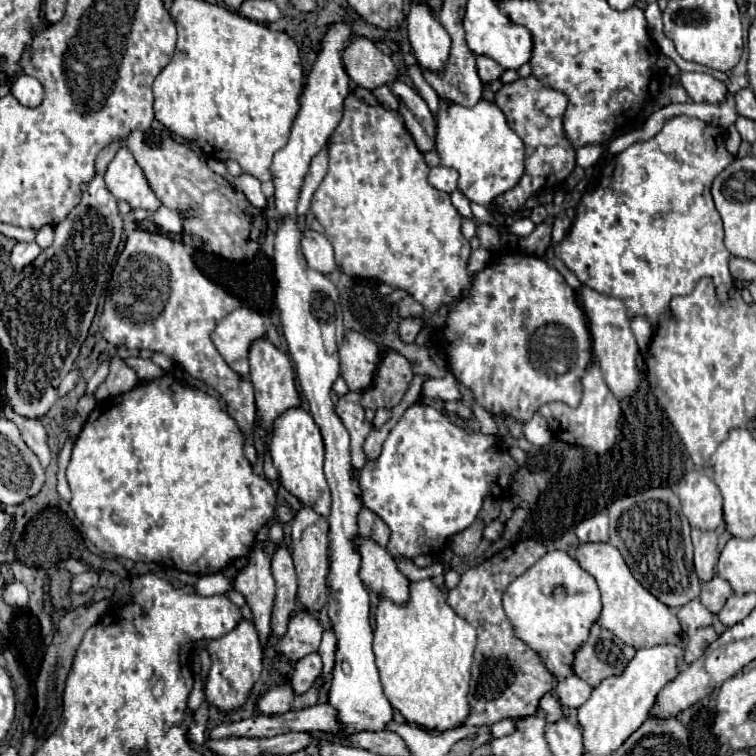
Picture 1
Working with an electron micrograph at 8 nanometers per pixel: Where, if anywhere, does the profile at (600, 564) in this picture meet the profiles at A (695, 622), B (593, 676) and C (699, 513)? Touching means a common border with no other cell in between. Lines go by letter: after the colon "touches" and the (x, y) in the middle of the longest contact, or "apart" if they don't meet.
A: touches (679, 620)
B: touches (616, 636)
C: apart

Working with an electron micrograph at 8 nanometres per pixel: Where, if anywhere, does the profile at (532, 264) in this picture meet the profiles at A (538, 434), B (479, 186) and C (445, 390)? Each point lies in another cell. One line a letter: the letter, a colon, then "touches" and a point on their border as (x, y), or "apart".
A: touches (531, 417)
B: apart
C: touches (453, 375)

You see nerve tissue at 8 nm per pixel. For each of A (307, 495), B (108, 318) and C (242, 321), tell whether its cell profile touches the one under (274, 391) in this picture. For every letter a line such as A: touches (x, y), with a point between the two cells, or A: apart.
A: touches (282, 413)
B: touches (254, 396)
C: touches (248, 353)

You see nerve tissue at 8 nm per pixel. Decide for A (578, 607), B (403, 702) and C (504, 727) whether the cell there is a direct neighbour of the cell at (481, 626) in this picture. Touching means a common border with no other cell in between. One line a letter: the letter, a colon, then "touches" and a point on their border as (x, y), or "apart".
A: touches (513, 624)
B: touches (473, 652)
C: touches (502, 719)

